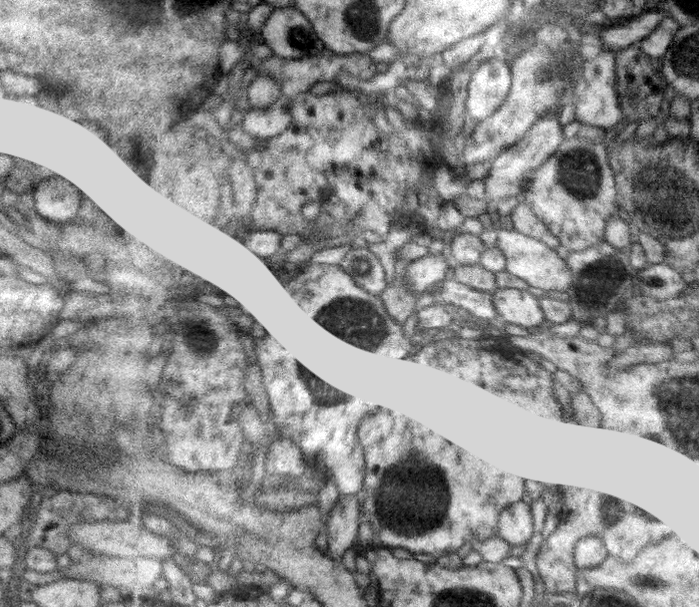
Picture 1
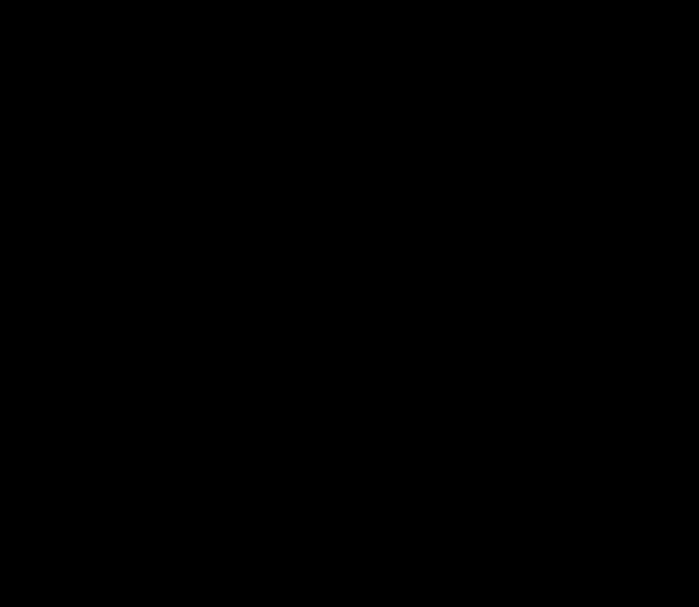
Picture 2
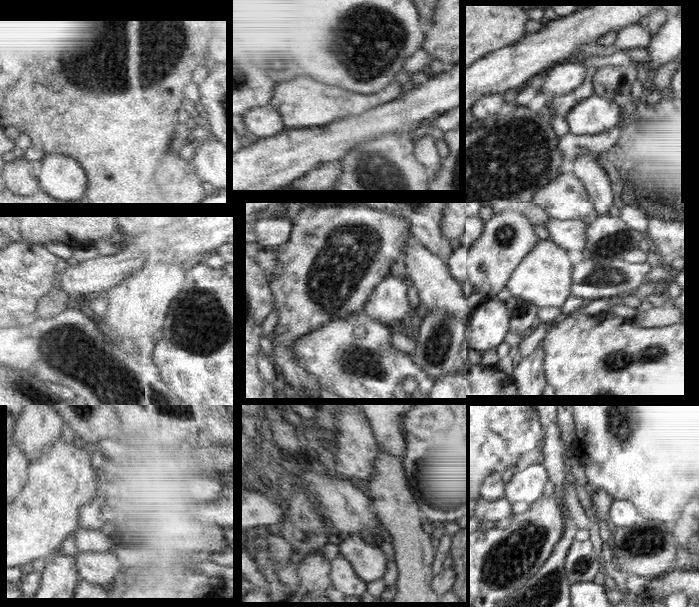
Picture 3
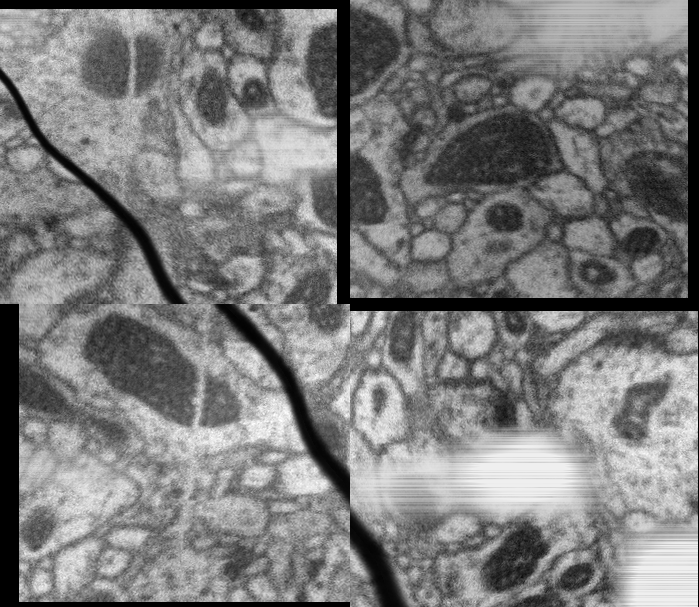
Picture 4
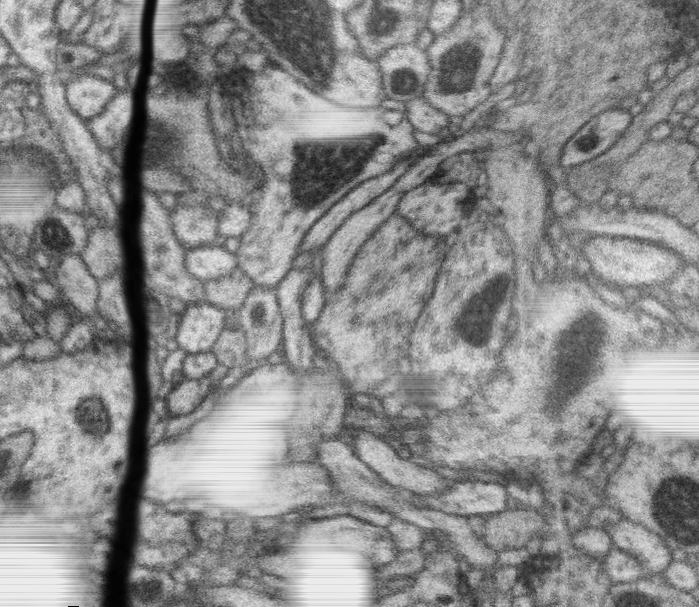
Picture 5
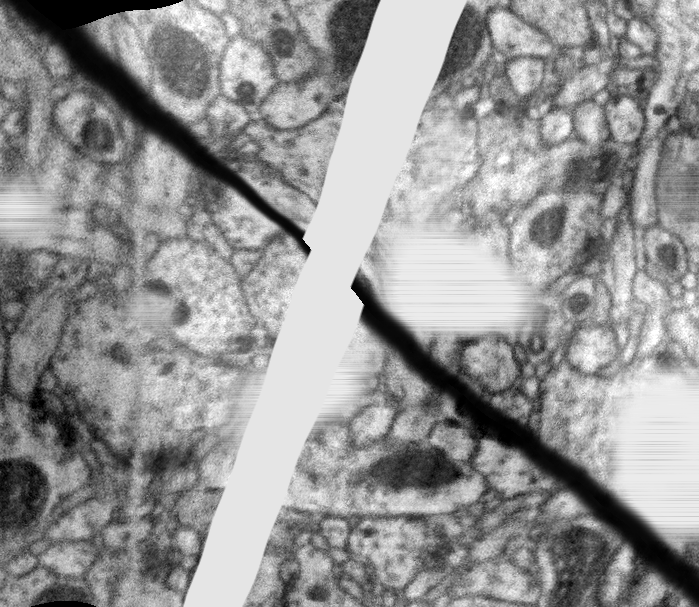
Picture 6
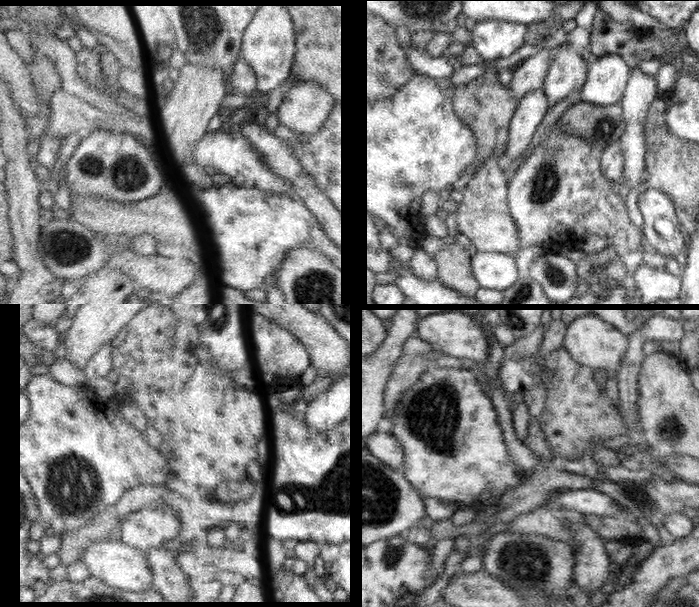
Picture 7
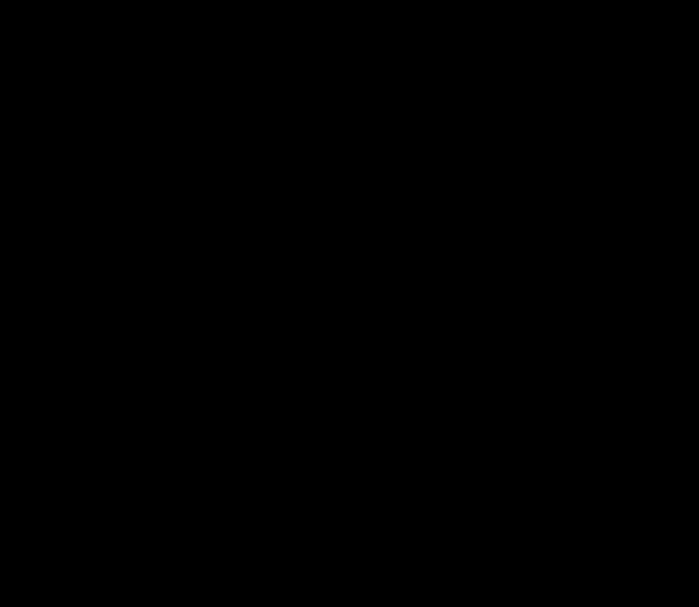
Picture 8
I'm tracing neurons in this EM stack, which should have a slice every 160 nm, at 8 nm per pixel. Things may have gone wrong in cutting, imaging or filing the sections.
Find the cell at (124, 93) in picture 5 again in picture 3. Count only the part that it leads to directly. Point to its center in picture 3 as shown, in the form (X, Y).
(587, 166)

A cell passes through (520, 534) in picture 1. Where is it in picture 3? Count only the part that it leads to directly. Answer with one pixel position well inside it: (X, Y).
(531, 484)

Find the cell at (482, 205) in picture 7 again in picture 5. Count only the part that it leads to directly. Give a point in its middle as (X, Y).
(193, 225)

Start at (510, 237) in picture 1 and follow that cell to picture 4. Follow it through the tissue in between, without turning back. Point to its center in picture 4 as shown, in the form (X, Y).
(541, 275)

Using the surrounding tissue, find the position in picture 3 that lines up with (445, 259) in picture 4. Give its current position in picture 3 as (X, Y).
(466, 267)

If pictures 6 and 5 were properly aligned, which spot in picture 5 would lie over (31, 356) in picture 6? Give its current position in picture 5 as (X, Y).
(633, 355)

